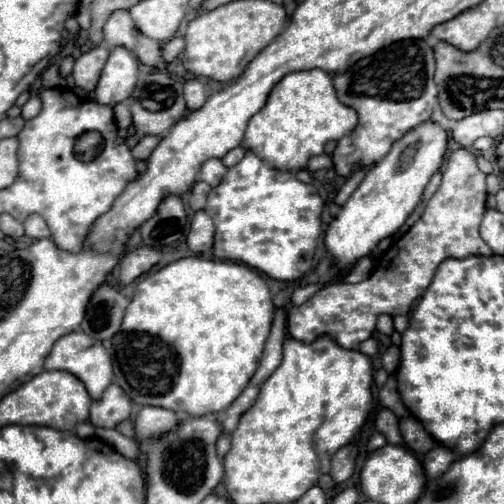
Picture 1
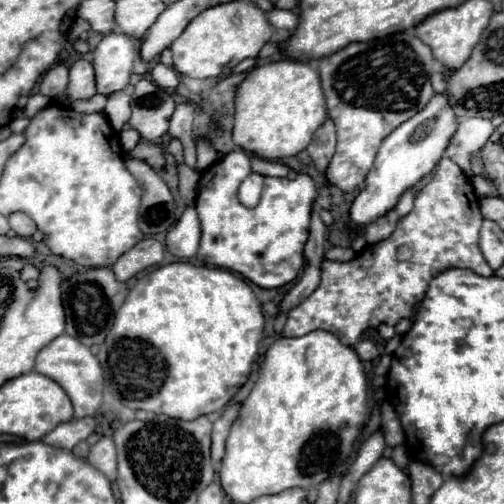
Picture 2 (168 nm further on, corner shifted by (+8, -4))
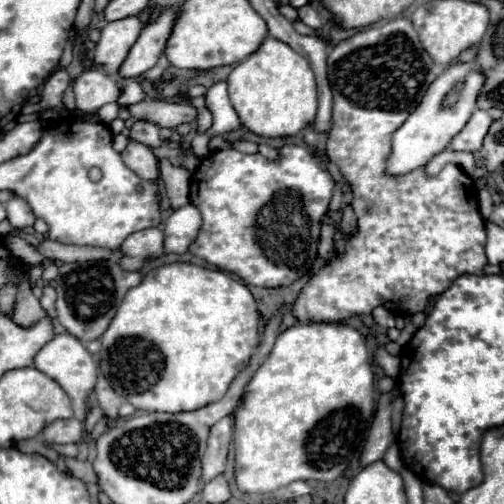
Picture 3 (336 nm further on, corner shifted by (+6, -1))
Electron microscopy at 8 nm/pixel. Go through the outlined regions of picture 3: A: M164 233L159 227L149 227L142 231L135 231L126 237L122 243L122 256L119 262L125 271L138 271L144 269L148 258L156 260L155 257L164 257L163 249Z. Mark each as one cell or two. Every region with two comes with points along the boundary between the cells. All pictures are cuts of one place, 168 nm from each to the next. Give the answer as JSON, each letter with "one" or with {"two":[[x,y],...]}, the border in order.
{"A":"one"}

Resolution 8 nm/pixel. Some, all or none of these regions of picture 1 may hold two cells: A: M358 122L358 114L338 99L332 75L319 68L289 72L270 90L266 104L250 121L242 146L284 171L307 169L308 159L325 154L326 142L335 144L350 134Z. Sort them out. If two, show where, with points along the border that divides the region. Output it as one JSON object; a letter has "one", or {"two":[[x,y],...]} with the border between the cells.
{"A":"one"}

